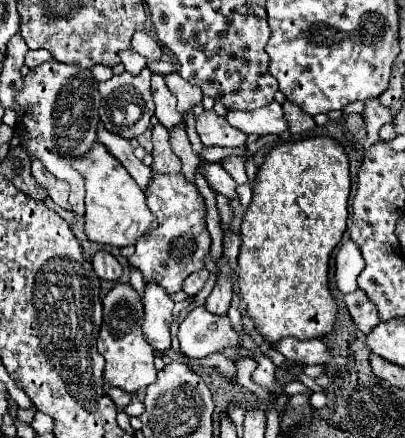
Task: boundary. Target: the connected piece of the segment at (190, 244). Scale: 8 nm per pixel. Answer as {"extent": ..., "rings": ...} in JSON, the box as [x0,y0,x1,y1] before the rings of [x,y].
{"extent":[129,172,211,294],"rings":[[[153,172],[147,184],[147,204],[157,218],[159,226],[149,230],[139,242],[129,264],[139,268],[147,280],[161,284],[167,294],[179,292],[185,278],[205,266],[205,256],[211,248],[211,234],[207,230],[207,206],[195,182],[179,174]]]}

